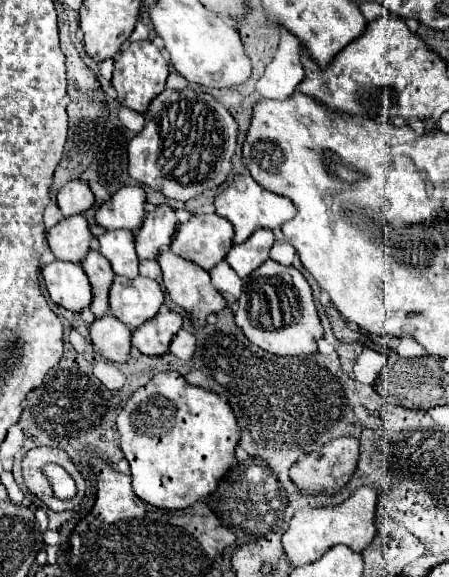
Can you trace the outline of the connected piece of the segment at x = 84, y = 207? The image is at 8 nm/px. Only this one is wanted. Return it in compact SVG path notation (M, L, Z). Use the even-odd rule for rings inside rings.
M70 181L58 191L58 207L62 209L64 217L72 217L78 213L88 211L94 205L94 195L84 181Z

